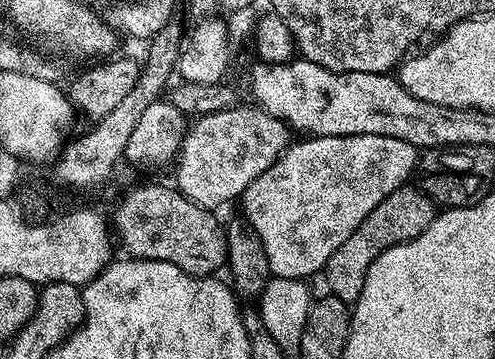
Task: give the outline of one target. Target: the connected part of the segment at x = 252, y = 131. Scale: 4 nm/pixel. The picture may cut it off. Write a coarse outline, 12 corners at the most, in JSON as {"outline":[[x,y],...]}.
{"outline":[[258,106],[198,117],[174,187],[219,210],[289,146]]}

